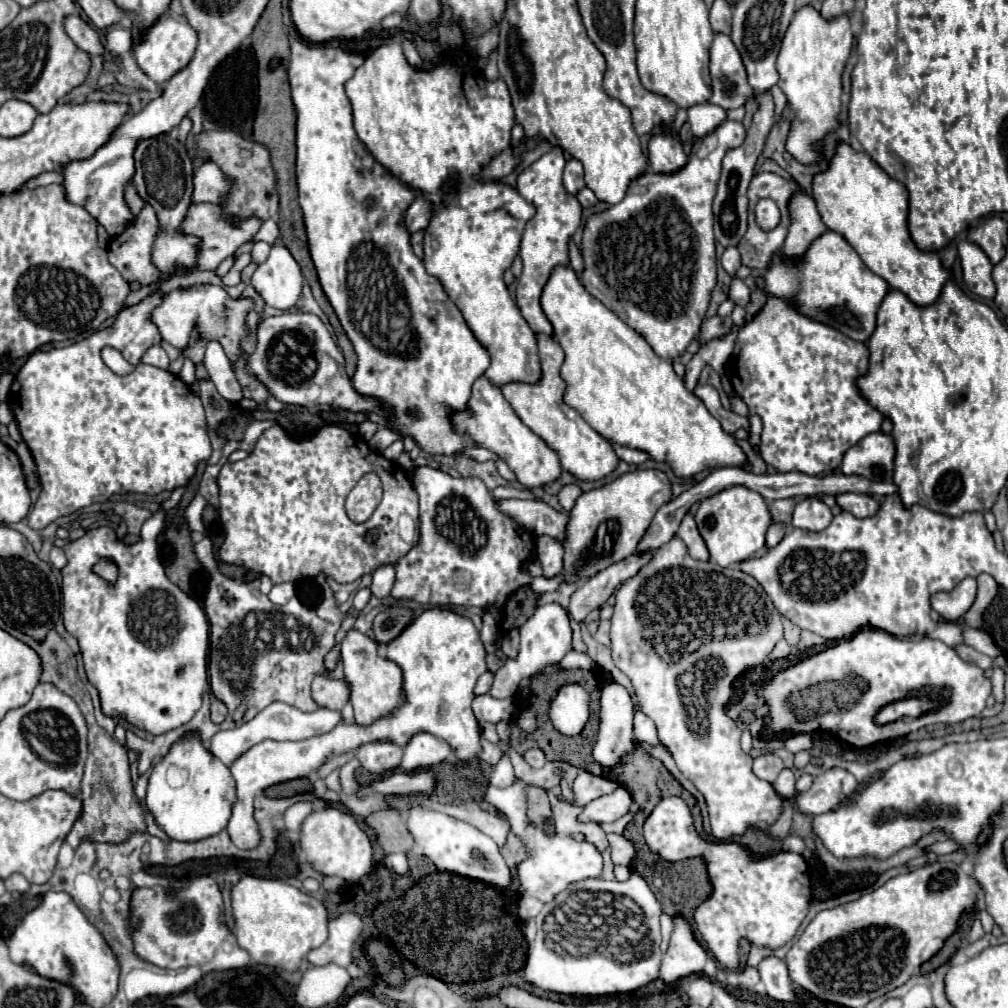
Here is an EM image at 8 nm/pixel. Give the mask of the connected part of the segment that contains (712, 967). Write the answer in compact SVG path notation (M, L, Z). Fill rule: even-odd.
M674 915L674 931L668 951L662 959L660 977L666 983L674 983L676 979L692 973L706 973L714 979L720 979L720 967L716 959L694 939L692 927L688 927L688 923L680 919L680 915Z

